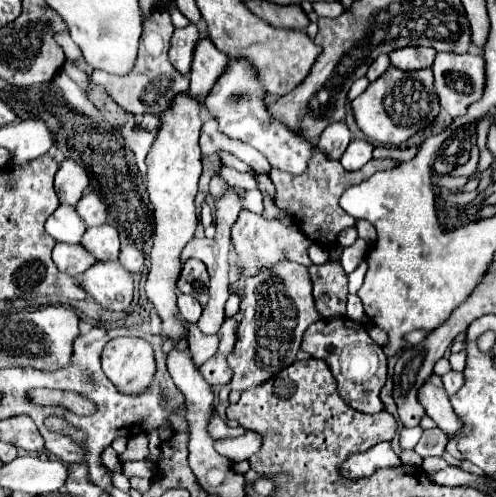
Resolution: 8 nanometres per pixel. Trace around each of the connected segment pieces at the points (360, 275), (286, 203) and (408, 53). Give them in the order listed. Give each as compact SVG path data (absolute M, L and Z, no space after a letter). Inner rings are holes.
M366 255L362 257L360 265L348 275L348 279L350 279L350 293L356 293L360 289L362 281L364 281L364 275L366 275Z
M314 147L314 155L310 157L310 163L306 167L306 171L302 175L290 175L290 173L284 173L276 167L270 169L270 179L276 187L276 201L280 207L286 207L292 215L294 215L294 221L296 221L296 227L308 237L312 239L316 245L324 247L324 249L334 249L336 247L336 239L340 235L340 231L348 229L348 227L354 227L356 225L356 219L350 217L344 209L340 209L338 201L342 197L342 193L356 185L356 183L362 183L366 181L370 175L374 175L376 171L384 171L384 169L392 169L400 165L400 161L396 159L372 159L368 161L362 169L358 171L346 171L340 161L336 159L330 159L330 157L324 157L316 147Z
M404 47L404 49L390 53L392 65L404 71L432 67L434 57L436 57L436 51L430 47Z

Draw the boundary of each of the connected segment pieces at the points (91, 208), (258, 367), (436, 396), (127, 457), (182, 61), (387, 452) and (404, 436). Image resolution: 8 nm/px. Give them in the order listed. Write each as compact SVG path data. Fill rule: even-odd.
M86 193L78 205L76 205L76 211L78 215L86 221L88 227L94 227L94 225L104 225L106 223L106 205L104 201L96 195L96 193Z
M284 261L272 269L264 269L252 279L244 279L238 287L242 297L238 341L234 353L227 358L232 369L232 381L220 389L220 401L228 401L230 391L246 391L250 387L258 387L266 383L266 379L278 375L278 371L292 365L296 361L304 331L310 323L320 319L312 297L308 269L304 265Z
M432 373L430 379L426 379L426 383L420 387L418 391L418 401L420 405L426 409L426 415L430 419L436 421L436 425L448 435L452 437L454 433L460 431L460 423L458 417L452 411L452 405L448 401L448 395L442 387L442 379Z
M138 433L138 435L132 435L128 439L128 447L126 451L120 455L120 461L150 461L150 451L148 451L148 437L144 433Z
M192 23L188 27L184 27L184 29L176 29L174 31L172 47L170 47L170 63L182 75L190 73L190 65L192 65L192 57L194 57L194 47L204 37L206 35L200 33L200 29L196 25L192 25Z
M378 443L364 453L352 453L340 467L340 475L346 479L364 479L374 475L378 469L398 467L400 457L390 449L390 443Z
M420 426L413 428L403 428L400 431L399 443L402 449L414 449L414 445L418 443L423 433Z

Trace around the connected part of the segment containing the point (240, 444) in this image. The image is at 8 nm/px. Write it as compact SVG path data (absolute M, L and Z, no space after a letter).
M248 431L246 435L236 437L236 439L216 441L214 447L216 447L222 455L226 455L226 457L230 457L230 459L244 461L244 459L250 459L250 457L260 449L260 435L254 433L254 431Z

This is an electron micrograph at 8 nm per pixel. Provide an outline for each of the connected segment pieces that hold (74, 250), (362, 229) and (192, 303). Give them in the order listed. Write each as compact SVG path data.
M56 243L52 259L56 263L56 267L72 277L82 275L88 267L92 267L96 263L96 259L78 243L78 245L70 245L70 243Z
M358 221L356 229L358 229L358 237L364 239L366 243L374 243L376 241L376 229L368 221Z
M178 293L178 309L180 309L180 315L188 323L196 323L202 313L202 305L198 303L198 299L194 299L192 295L184 295L184 293Z

